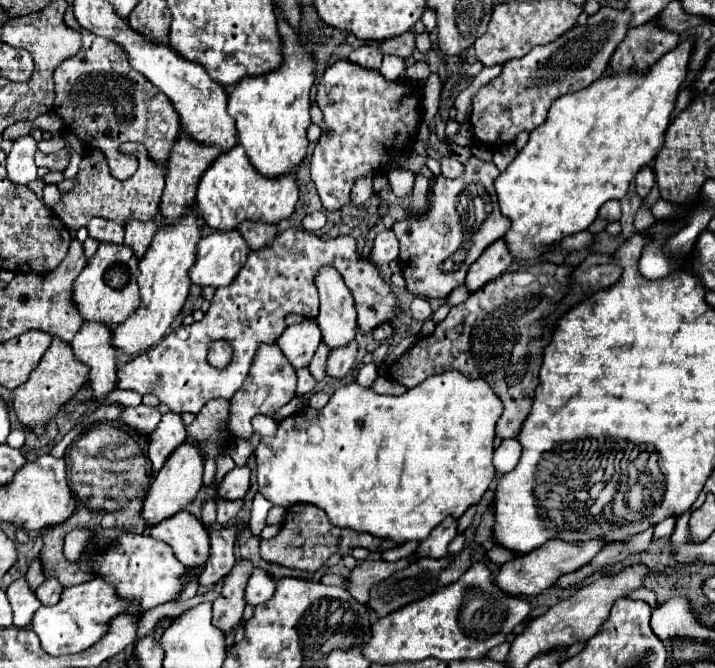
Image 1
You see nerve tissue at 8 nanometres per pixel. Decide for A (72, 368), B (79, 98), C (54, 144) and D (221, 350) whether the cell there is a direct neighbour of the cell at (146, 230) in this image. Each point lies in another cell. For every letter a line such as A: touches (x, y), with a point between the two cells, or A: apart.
A: apart
B: apart
C: apart
D: apart

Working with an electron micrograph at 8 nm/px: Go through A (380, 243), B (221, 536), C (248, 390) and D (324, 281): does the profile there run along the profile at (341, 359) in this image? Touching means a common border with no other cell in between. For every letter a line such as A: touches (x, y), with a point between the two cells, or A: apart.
A: apart
B: apart
C: apart
D: touches (343, 345)

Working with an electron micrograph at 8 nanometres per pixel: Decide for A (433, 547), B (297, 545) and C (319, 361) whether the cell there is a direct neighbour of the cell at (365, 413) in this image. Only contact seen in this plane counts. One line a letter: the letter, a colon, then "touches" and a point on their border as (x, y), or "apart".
A: touches (438, 524)
B: touches (332, 522)
C: apart

